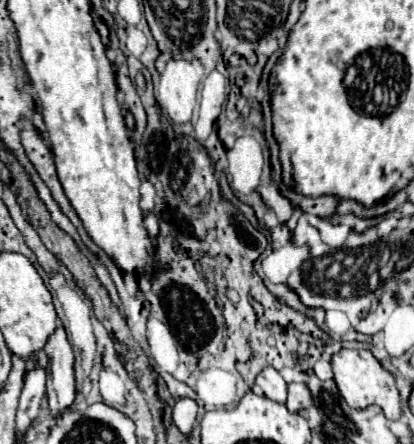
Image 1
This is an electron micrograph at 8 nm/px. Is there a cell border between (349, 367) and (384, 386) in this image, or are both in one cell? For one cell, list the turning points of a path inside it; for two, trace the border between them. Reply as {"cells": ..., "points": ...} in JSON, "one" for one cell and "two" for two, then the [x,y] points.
{"cells":"one","points":[[367,383]]}

